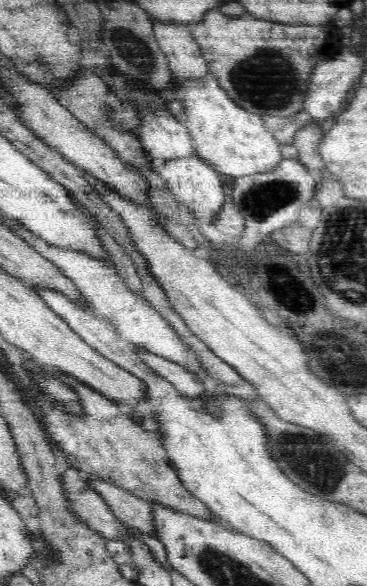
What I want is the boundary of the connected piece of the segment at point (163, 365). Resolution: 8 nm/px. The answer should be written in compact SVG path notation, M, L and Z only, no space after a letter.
M139 349L137 353L151 370L169 381L179 394L193 400L193 398L201 395L203 391L207 391L207 381L201 381L194 373L189 373L183 366L165 360L159 355L153 355L146 349Z

